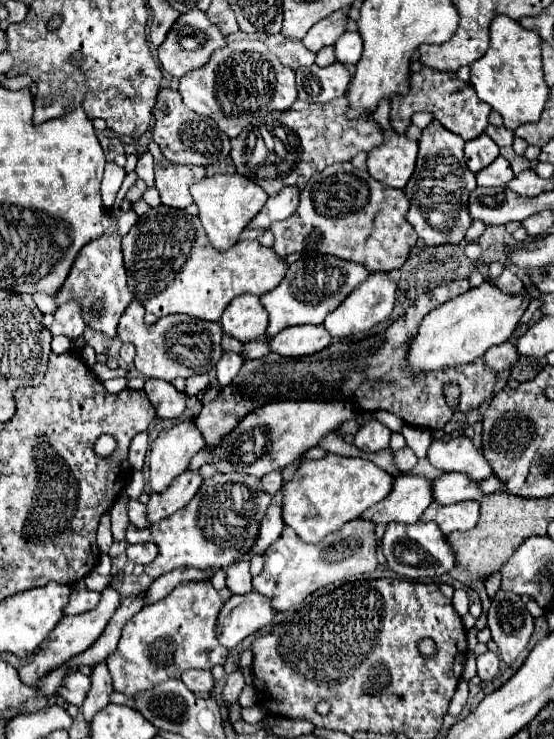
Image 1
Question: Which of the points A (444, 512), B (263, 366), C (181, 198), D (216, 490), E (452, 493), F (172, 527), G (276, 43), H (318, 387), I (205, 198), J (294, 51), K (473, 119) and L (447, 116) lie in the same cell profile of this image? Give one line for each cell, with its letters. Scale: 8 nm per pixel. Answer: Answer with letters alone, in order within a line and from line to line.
A
B H
C
D F
E
G J
I
K L

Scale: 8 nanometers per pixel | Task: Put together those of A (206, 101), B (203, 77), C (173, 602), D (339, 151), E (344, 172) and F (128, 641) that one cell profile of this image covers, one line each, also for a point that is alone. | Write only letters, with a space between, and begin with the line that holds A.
A B
C F
D
E

